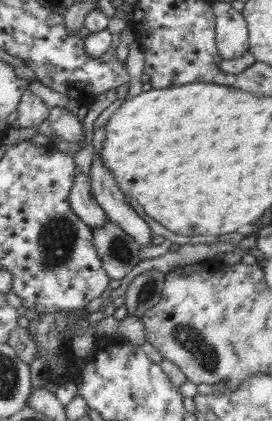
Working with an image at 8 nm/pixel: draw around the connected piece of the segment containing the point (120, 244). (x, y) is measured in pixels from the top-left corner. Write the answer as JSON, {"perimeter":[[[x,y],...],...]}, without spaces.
{"perimeter":[[[107,218],[91,231],[94,250],[110,279],[121,280],[140,262],[140,244],[118,223]]]}

